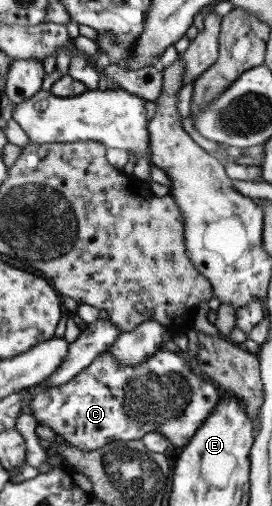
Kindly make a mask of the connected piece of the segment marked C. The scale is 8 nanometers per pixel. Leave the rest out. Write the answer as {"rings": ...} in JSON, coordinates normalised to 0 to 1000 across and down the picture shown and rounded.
{"rings":[[[588,688],[507,723],[456,723],[386,692],[250,757],[176,765],[103,802],[140,834],[301,891],[346,891],[426,870],[518,870],[551,854],[592,856],[632,879],[676,883],[783,816],[809,779],[790,753],[713,739],[636,688]]]}

